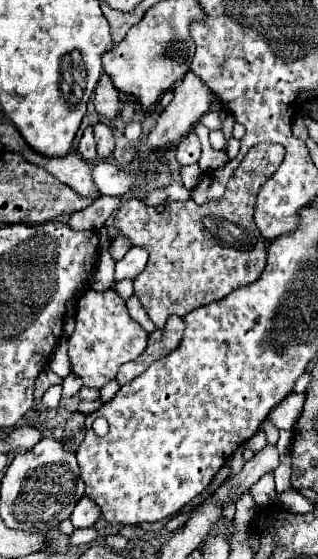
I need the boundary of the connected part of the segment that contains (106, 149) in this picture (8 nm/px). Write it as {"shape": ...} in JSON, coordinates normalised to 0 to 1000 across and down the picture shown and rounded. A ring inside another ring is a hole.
{"shape":[[[305,220],[292,227],[292,234],[299,234],[299,252],[305,252],[305,281],[311,284],[349,281],[355,267],[362,267],[362,249],[355,249],[349,227],[330,220]]]}

